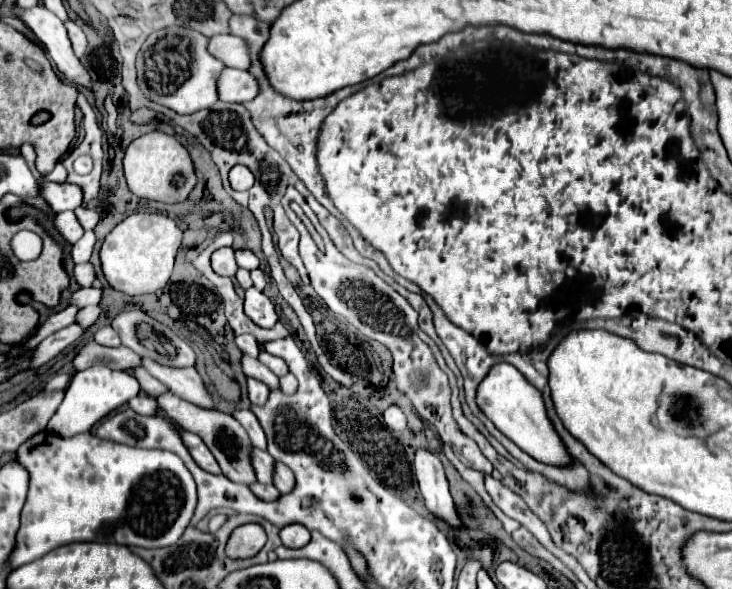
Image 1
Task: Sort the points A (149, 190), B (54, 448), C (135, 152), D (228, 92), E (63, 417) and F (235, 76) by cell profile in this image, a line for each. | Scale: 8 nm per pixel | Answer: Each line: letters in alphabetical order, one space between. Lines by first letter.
A C
B
D F
E

